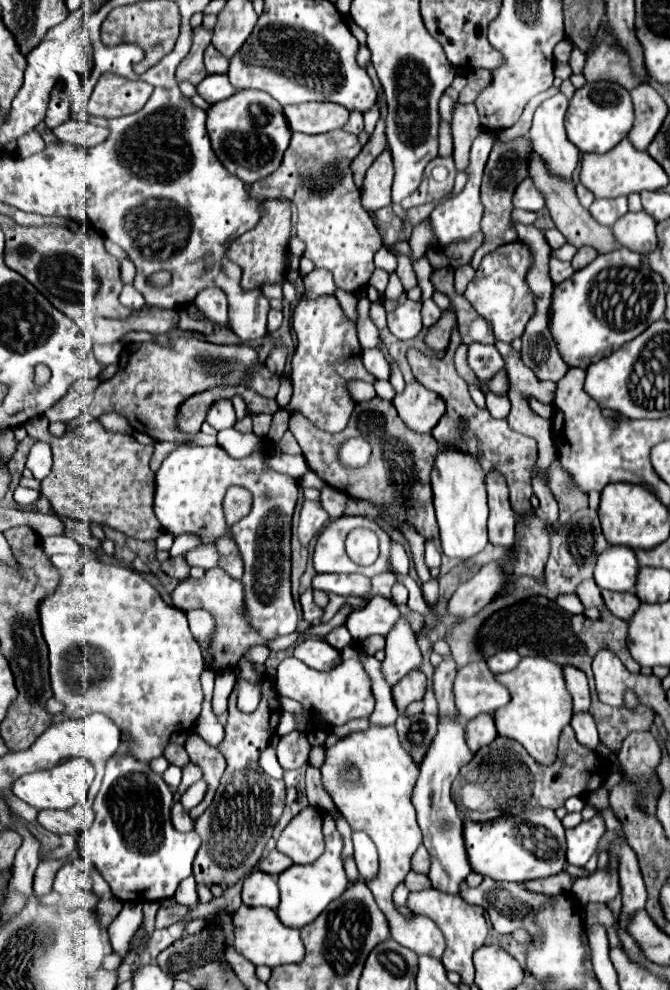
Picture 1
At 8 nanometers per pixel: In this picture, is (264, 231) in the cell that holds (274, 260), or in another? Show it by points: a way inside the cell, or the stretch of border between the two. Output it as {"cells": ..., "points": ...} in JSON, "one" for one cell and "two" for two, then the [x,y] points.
{"cells":"one","points":[[272,246]]}

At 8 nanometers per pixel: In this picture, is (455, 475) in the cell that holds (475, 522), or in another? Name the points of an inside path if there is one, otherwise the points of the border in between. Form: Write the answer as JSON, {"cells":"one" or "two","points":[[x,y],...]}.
{"cells":"one","points":[[467,498]]}

